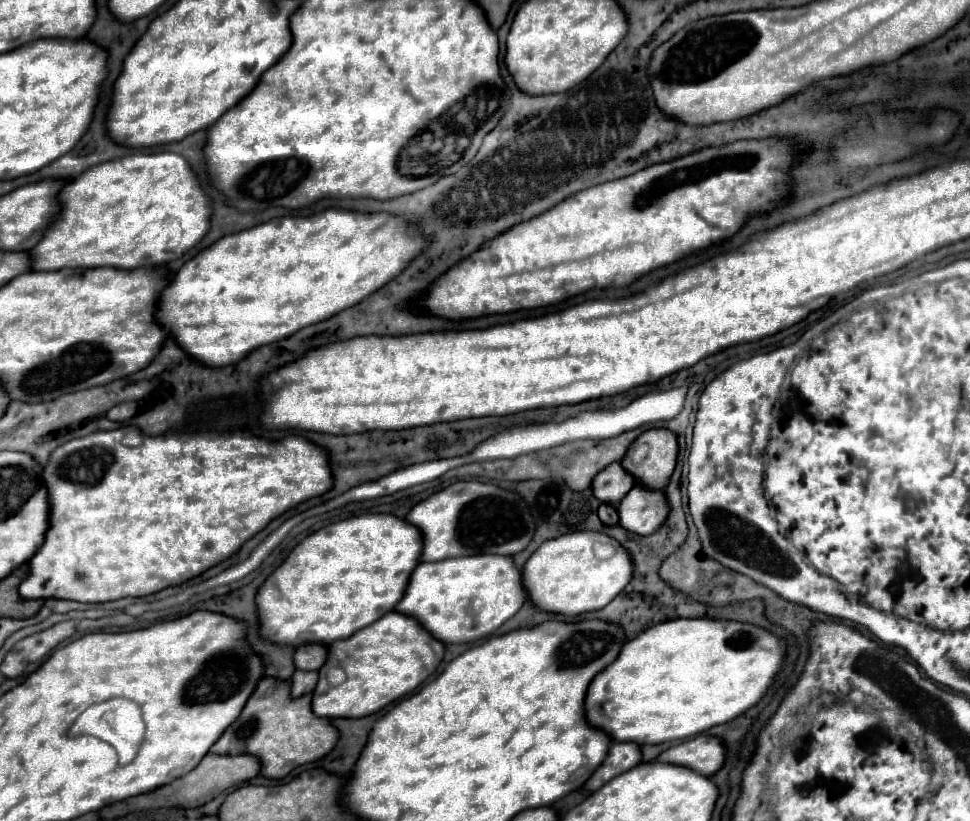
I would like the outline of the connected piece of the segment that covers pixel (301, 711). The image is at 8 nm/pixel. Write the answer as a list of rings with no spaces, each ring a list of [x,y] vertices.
[[[267,676],[259,682],[245,706],[243,714],[223,732],[211,746],[215,754],[243,754],[251,752],[261,760],[261,774],[267,778],[285,778],[295,766],[311,764],[327,756],[339,740],[339,730],[329,718],[319,718],[311,710],[311,694],[299,698],[291,696],[291,680]]]

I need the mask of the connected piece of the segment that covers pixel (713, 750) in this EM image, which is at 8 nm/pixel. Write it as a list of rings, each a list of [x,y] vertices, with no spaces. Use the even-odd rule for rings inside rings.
[[[697,736],[679,746],[665,750],[657,760],[687,766],[699,774],[713,776],[727,758],[727,748],[717,736]]]

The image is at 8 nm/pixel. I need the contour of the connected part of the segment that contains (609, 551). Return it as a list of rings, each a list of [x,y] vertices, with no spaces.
[[[575,530],[547,540],[535,550],[523,566],[523,582],[537,608],[577,616],[607,606],[631,582],[631,570],[631,554],[615,538],[603,532]]]

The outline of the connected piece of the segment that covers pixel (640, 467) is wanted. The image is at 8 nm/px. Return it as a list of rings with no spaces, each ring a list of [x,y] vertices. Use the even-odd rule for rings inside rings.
[[[651,428],[643,432],[635,444],[647,444],[649,452],[643,462],[639,464],[625,464],[625,468],[635,476],[635,480],[641,480],[653,490],[663,490],[669,482],[669,476],[673,474],[675,460],[677,460],[677,436],[667,428]]]

